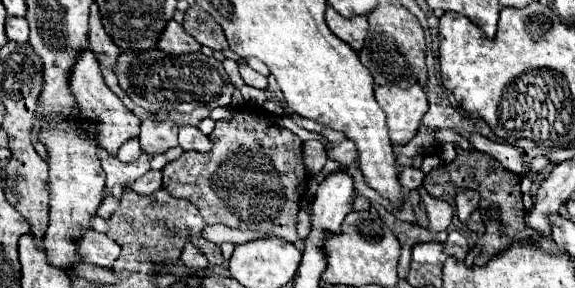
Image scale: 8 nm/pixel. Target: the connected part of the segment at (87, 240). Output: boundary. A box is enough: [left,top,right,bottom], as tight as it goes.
[78,230,120,268]

